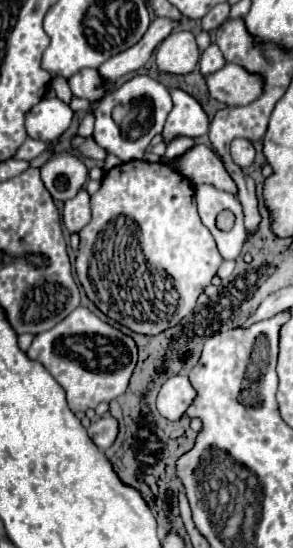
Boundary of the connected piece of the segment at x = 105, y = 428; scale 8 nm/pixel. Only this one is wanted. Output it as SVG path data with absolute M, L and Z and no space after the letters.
M104 415L88 427L88 435L100 449L108 449L118 435L118 421L112 415Z

